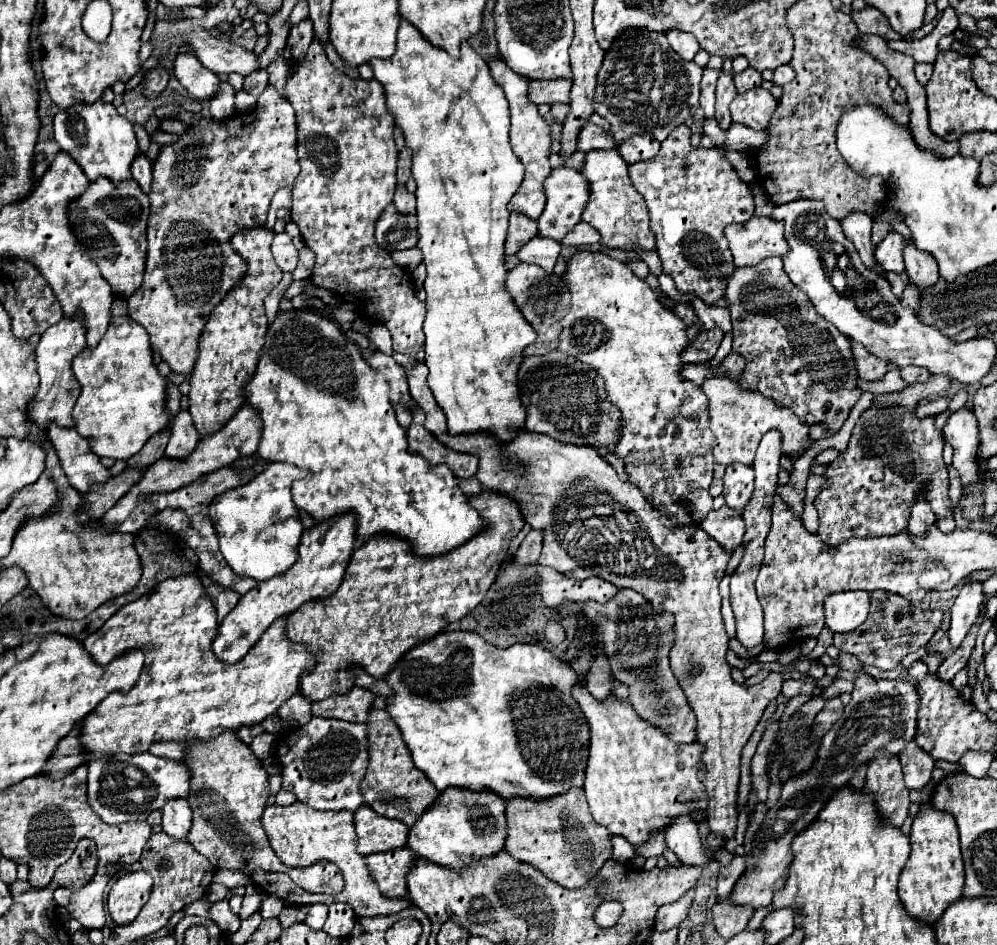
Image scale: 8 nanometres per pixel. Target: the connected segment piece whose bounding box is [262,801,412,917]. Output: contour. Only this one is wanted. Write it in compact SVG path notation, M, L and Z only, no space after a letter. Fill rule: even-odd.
M296 801L288 806L273 804L268 806L262 815L262 825L270 839L272 849L280 857L280 861L288 867L308 867L318 861L332 861L340 867L346 885L338 895L316 895L306 893L304 889L296 889L288 895L288 903L292 905L314 905L314 903L348 903L356 917L376 917L376 915L394 915L402 909L412 907L410 899L390 899L384 897L370 877L366 867L366 857L356 851L358 835L354 831L354 815L350 811L316 811L308 805Z

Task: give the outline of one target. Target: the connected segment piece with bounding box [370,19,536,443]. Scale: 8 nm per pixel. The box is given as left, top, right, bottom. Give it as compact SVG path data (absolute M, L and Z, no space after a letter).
M402 19L394 57L370 61L370 65L376 79L384 85L390 113L404 131L406 145L412 149L412 175L418 183L418 249L428 269L424 281L428 309L424 320L425 364L430 369L428 387L444 409L452 435L490 433L500 443L506 443L526 423L526 407L518 391L518 369L524 359L524 347L536 341L536 331L506 291L508 269L504 265L504 241L510 217L508 203L524 179L524 165L510 149L510 111L500 85L492 79L486 61L466 41L460 53L460 59L450 57Z

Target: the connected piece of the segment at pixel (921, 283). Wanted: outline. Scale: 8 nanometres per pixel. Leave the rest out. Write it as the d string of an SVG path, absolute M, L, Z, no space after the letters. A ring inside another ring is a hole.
M906 243L904 249L904 261L906 261L906 273L910 277L910 283L916 285L922 293L936 285L940 275L938 275L938 263L928 257L928 253L922 253L916 249L914 243Z

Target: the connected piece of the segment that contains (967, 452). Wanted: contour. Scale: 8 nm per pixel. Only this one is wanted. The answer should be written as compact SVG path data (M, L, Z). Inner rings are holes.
M968 407L952 413L944 425L944 439L954 447L954 469L958 469L964 489L980 481L978 465L978 421Z

